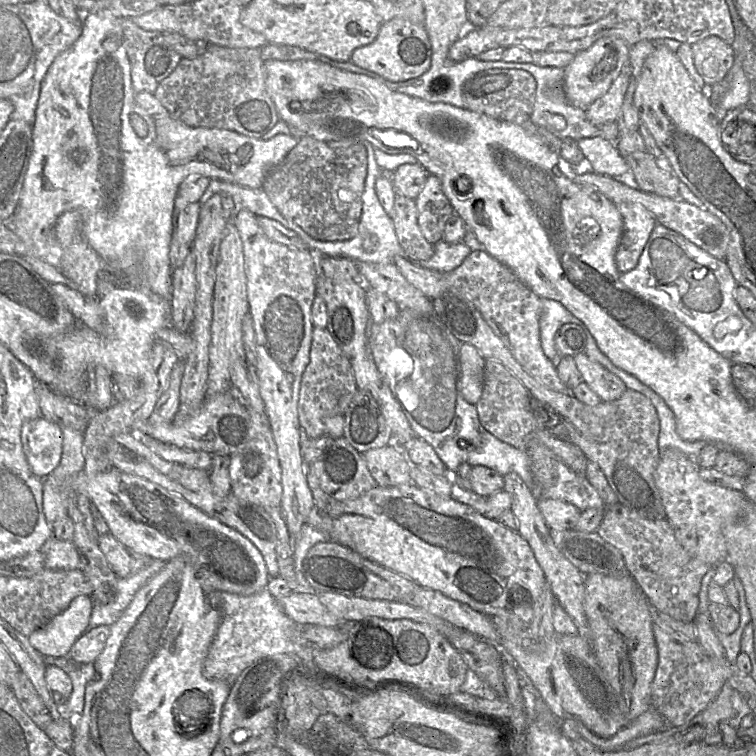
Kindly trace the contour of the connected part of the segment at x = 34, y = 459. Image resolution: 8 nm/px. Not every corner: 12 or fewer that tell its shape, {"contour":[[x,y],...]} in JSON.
{"contour":[[43,417],[23,424],[21,442],[38,478],[62,454],[62,428]]}

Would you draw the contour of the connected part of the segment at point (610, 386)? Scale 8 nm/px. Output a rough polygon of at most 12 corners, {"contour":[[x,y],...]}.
{"contour":[[574,356],[582,381],[603,402],[619,399],[627,387],[616,375]]}

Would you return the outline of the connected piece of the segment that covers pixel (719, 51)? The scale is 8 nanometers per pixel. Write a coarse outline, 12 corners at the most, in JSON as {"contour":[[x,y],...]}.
{"contour":[[712,35],[691,46],[706,84],[728,74],[732,45]]}

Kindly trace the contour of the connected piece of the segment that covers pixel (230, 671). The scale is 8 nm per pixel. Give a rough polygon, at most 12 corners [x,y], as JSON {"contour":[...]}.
{"contour":[[267,587],[207,591],[221,621],[203,664],[232,685],[308,644]]}

